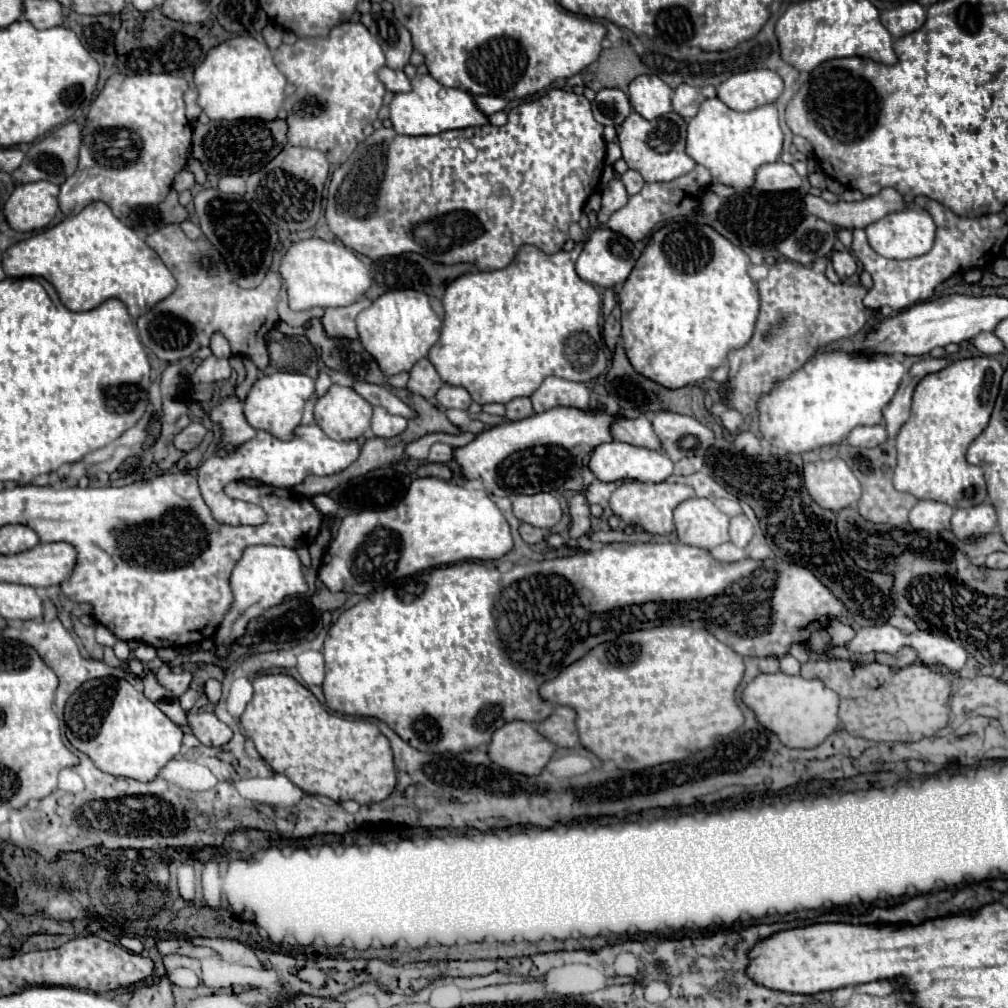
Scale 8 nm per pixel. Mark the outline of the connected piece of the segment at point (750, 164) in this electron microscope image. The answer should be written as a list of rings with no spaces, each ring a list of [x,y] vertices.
[[[706,99],[700,105],[698,115],[688,123],[686,153],[696,163],[704,165],[716,183],[746,189],[754,185],[758,167],[780,159],[782,141],[784,133],[774,105],[762,105],[760,109],[738,113],[728,109],[720,99]]]

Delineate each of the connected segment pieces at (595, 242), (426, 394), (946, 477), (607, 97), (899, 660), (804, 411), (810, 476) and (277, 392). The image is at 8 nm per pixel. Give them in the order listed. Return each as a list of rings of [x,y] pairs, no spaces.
[[[596,229],[590,235],[590,239],[586,241],[586,245],[576,261],[576,273],[580,279],[584,279],[592,285],[598,285],[598,287],[622,285],[628,279],[638,255],[640,255],[640,251],[636,249],[636,245],[628,237],[614,233],[610,229]]]
[[[420,359],[412,369],[410,369],[410,381],[408,381],[408,389],[424,399],[432,399],[438,389],[442,387],[442,379],[436,373],[434,365],[428,359]]]
[[[970,357],[924,377],[912,397],[912,415],[902,425],[896,441],[898,465],[894,487],[916,499],[930,499],[956,507],[974,507],[986,501],[982,469],[966,463],[968,445],[986,429],[998,397],[1002,365],[994,357]]]
[[[602,89],[592,101],[592,113],[598,123],[618,127],[630,115],[632,105],[620,89]]]
[[[904,647],[904,649],[900,649],[896,655],[884,655],[884,653],[878,653],[876,655],[876,659],[880,661],[880,663],[888,663],[890,667],[904,667],[904,665],[910,665],[910,663],[914,663],[916,661],[916,651],[914,649],[910,649],[910,647]]]
[[[816,353],[804,369],[760,399],[760,433],[770,445],[796,455],[842,443],[854,427],[882,423],[882,411],[906,373],[896,357],[862,359],[848,353]]]
[[[842,459],[806,463],[804,485],[822,509],[840,511],[854,507],[860,499],[860,483]]]
[[[284,371],[262,375],[252,385],[244,401],[244,415],[254,429],[266,431],[282,441],[290,441],[294,439],[294,433],[302,423],[302,411],[304,411],[306,401],[312,397],[312,393],[314,393],[314,379],[310,379],[308,375],[284,373]]]

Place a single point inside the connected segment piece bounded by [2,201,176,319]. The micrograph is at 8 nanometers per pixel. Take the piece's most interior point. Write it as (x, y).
(91, 257)

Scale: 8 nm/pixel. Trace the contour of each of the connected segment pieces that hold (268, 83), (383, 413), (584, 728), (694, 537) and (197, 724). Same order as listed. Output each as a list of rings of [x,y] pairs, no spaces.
[[[236,37],[212,49],[196,69],[194,83],[198,89],[198,105],[210,119],[274,121],[286,99],[286,77],[274,65],[268,45],[254,37]]]
[[[374,407],[374,417],[372,417],[372,431],[376,437],[398,437],[406,431],[408,421],[404,417],[388,413],[384,407]]]
[[[660,625],[624,633],[614,641],[588,651],[576,665],[564,669],[554,681],[540,687],[540,695],[550,703],[576,709],[576,729],[580,743],[602,761],[614,761],[620,769],[648,769],[660,763],[682,761],[696,751],[710,747],[744,725],[744,715],[736,703],[736,689],[744,675],[744,659],[710,631],[692,627]]]
[[[688,499],[674,509],[678,539],[686,545],[714,549],[730,541],[730,517],[724,515],[710,499]]]
[[[188,713],[188,725],[202,745],[222,747],[232,739],[232,729],[222,723],[214,713]]]

